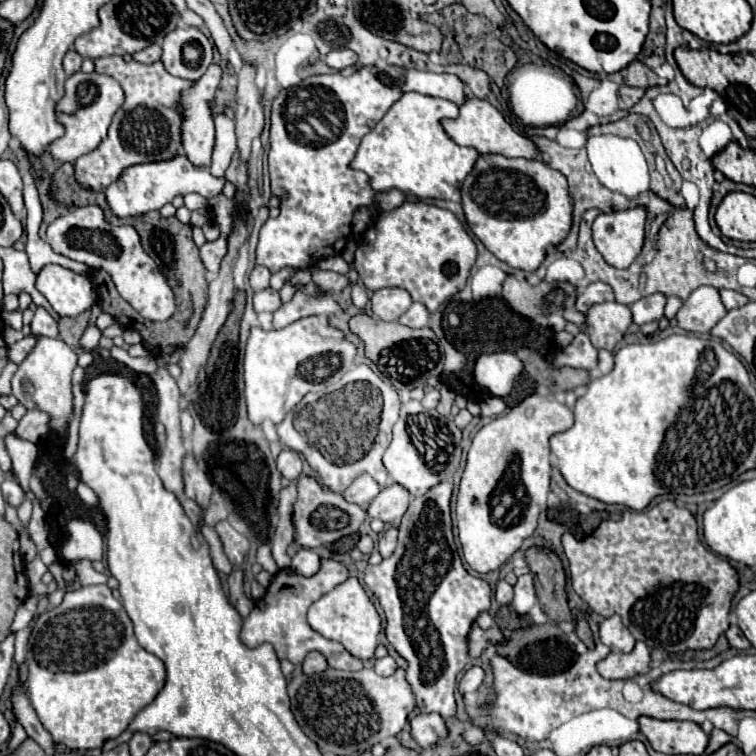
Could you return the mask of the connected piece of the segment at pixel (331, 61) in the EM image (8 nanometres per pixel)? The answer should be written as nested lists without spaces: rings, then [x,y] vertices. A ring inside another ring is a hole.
[[[339,49],[339,51],[329,51],[325,55],[325,63],[327,67],[335,69],[335,71],[341,71],[345,67],[351,67],[357,63],[357,55],[351,51],[351,49]]]

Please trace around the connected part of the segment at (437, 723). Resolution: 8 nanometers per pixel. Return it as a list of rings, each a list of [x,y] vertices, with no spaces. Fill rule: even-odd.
[[[419,713],[409,723],[411,723],[411,735],[413,735],[413,739],[423,749],[435,745],[439,739],[443,739],[447,735],[445,721],[437,713]]]

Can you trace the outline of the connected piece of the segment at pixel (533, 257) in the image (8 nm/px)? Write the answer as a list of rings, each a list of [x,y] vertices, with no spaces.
[[[479,155],[471,173],[461,185],[461,205],[469,229],[503,263],[521,271],[535,271],[547,251],[557,247],[572,227],[573,203],[563,173],[551,169],[541,159],[511,159],[505,155]]]

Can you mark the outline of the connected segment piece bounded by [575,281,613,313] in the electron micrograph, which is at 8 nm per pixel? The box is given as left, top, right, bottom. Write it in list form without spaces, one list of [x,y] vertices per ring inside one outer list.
[[[589,283],[587,289],[577,297],[577,303],[575,303],[575,309],[579,313],[587,313],[587,309],[595,303],[603,303],[603,301],[611,301],[613,299],[613,291],[607,283]]]

